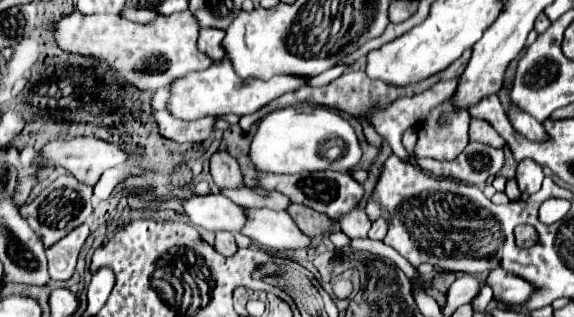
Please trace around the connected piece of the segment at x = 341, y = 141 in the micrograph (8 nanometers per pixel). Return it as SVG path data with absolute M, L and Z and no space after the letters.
M288 106L264 116L250 144L254 168L276 174L298 174L316 170L348 172L362 158L362 146L354 128L336 112L322 106Z

